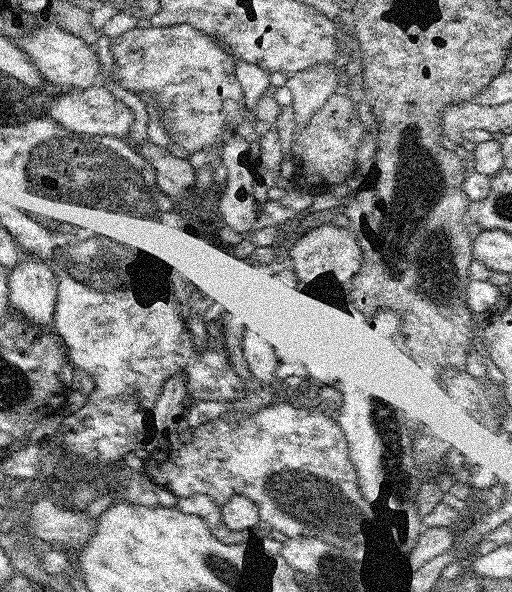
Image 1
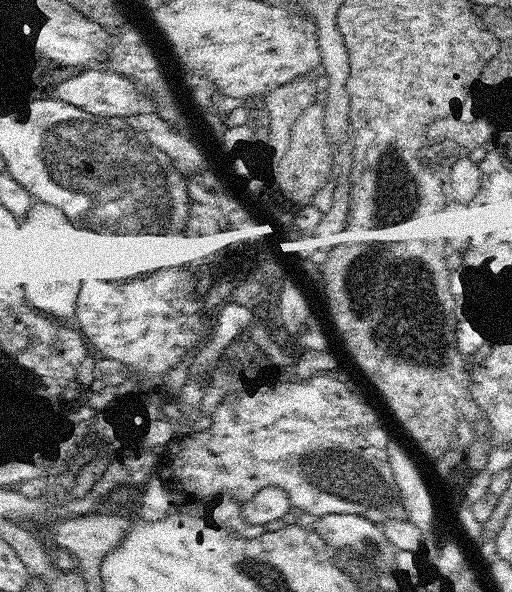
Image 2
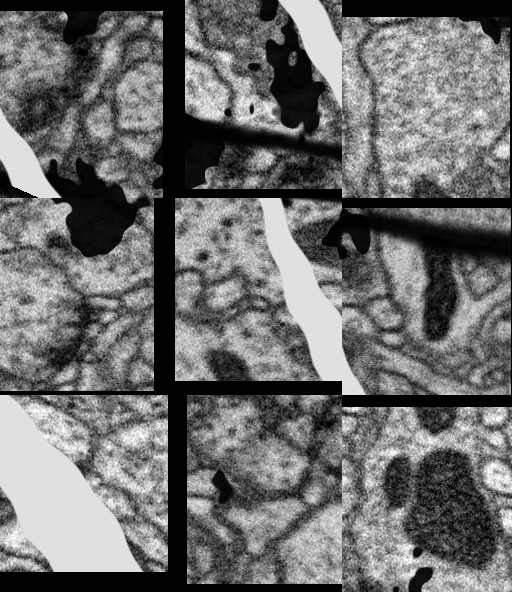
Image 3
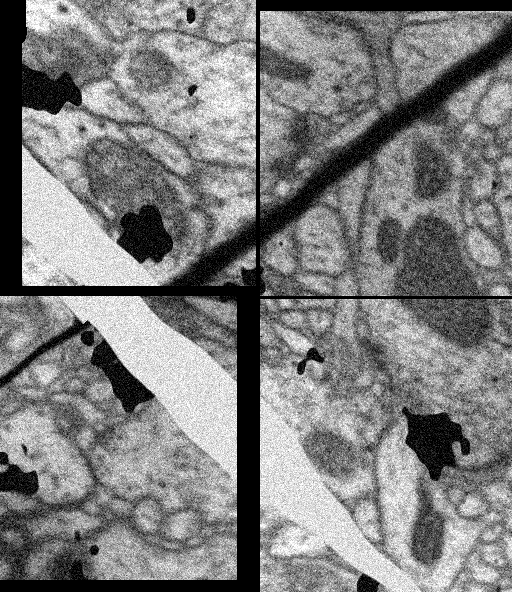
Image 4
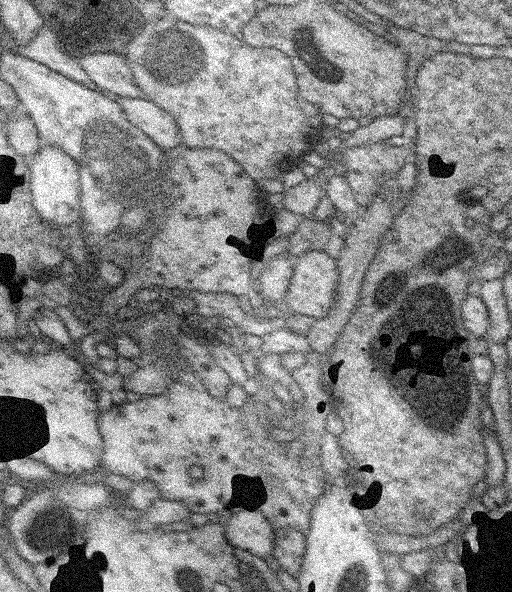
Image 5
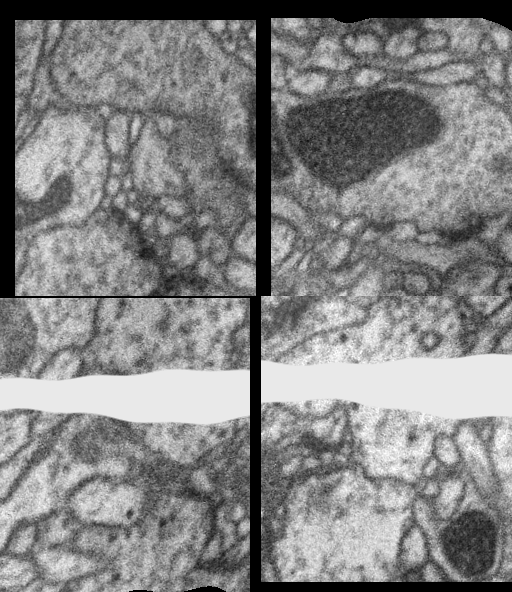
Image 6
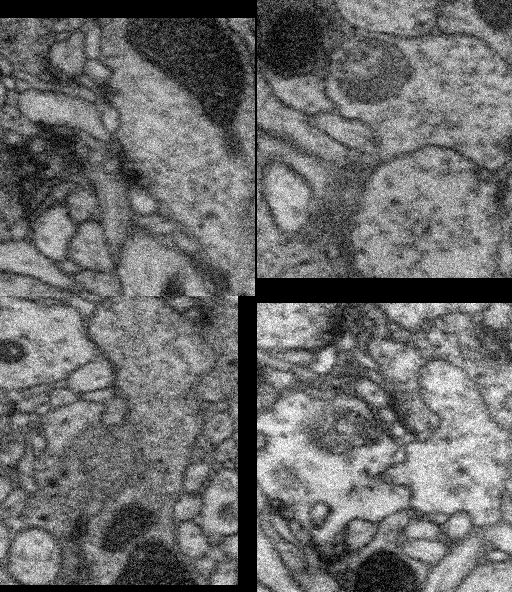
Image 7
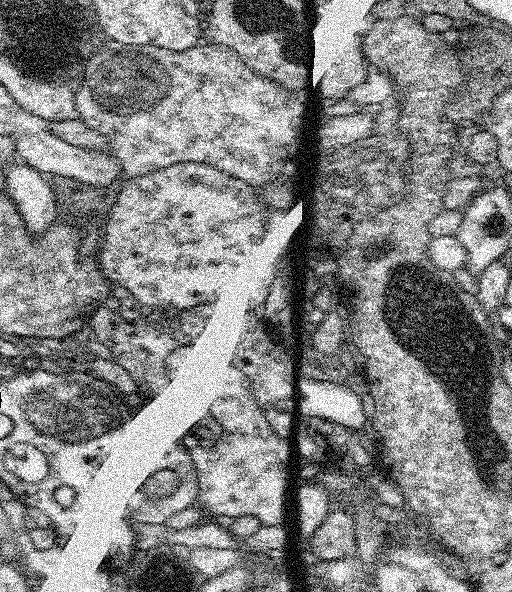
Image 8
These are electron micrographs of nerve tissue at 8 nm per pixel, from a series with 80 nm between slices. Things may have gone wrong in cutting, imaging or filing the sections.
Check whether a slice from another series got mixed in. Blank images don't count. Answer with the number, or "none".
none

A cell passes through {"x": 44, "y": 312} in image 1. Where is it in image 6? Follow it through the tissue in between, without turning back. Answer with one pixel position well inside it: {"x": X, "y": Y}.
{"x": 99, "y": 501}

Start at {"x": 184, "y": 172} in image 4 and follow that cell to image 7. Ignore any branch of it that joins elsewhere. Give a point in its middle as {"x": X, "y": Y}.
{"x": 353, "y": 133}

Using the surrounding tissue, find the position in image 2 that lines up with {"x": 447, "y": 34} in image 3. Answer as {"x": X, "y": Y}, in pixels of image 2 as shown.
{"x": 414, "y": 6}

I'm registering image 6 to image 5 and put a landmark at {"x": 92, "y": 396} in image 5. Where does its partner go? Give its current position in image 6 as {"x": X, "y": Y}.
{"x": 341, "y": 477}

